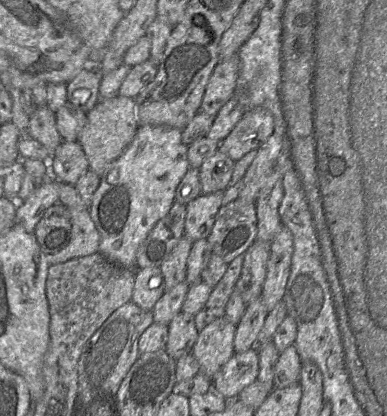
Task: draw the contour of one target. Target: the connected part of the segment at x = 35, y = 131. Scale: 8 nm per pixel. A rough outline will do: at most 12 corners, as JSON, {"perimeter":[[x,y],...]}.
{"perimeter":[[47,105],[29,116],[28,135],[49,152],[63,141]]}

